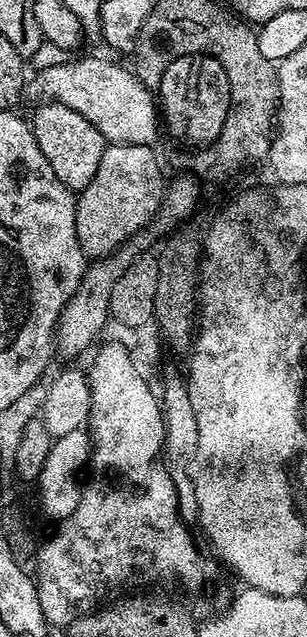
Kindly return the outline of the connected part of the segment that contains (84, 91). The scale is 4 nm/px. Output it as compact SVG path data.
M84 57L81 61L65 60L62 65L55 65L49 69L39 70L36 85L45 93L45 98L53 102L70 107L78 111L78 115L85 117L95 129L103 135L105 142L118 145L146 145L151 146L156 132L161 132L162 117L158 112L158 102L151 89L147 89L140 82L131 68L123 69L112 61L103 61L100 57Z

